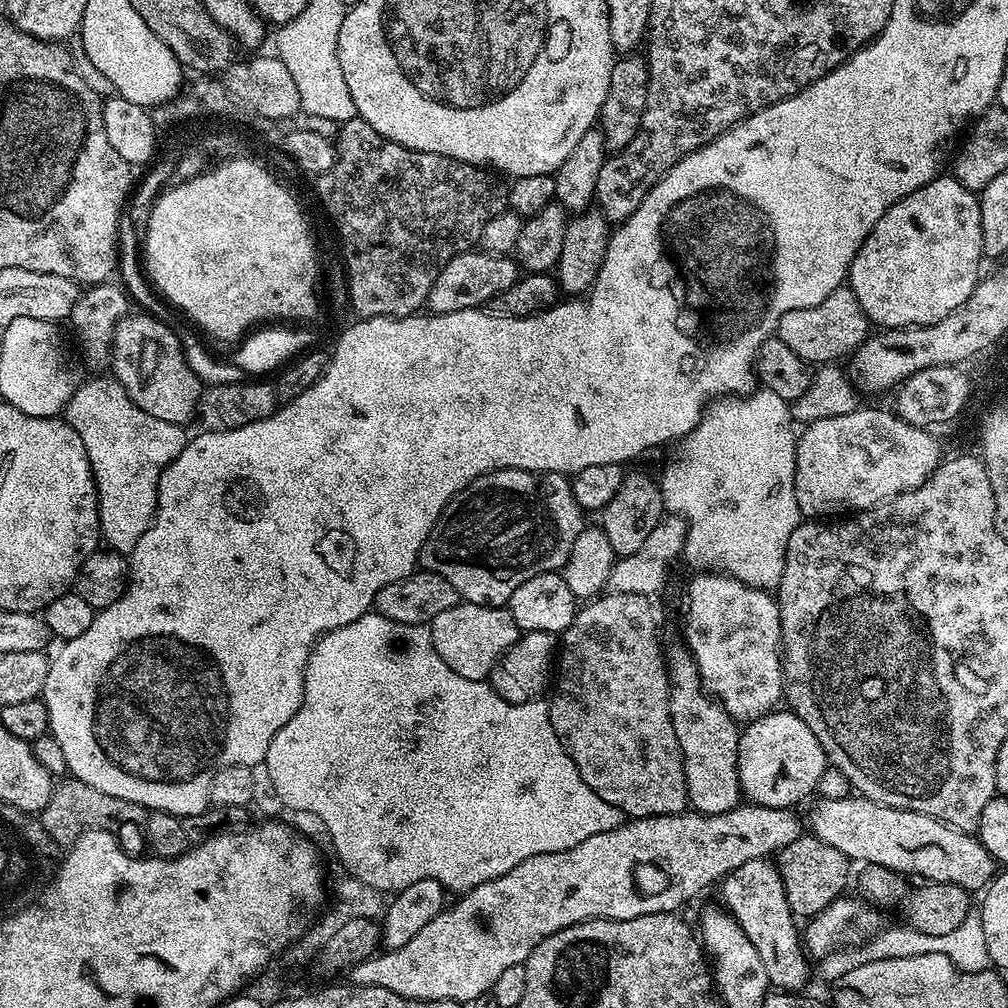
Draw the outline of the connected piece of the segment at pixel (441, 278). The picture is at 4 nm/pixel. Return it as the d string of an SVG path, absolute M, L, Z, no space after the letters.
M483 250L463 252L450 258L450 262L442 266L442 274L434 278L434 286L430 286L426 301L427 311L432 314L454 314L458 310L483 309L488 301L510 290L521 275L522 269L511 255L491 256Z

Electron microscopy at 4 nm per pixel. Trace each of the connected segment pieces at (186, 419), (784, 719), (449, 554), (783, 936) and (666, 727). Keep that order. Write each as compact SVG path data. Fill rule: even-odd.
M138 315L125 316L114 330L111 375L125 394L146 410L146 414L154 414L154 418L162 418L162 422L188 426L200 404L201 380L187 365L179 335L175 331L172 333L165 321L156 320L152 315Z
M777 710L766 714L762 718L751 721L741 731L738 750L740 790L745 801L759 804L761 808L791 809L792 804L816 792L818 782L828 767L830 767L828 756L822 750L822 742L818 742L810 726L806 726L806 722L802 722L802 718L798 718L790 710Z
M500 468L496 472L487 472L484 476L479 476L473 484L462 489L455 500L451 500L444 507L439 522L434 526L434 530L422 546L419 563L427 571L446 578L446 582L450 582L450 586L454 586L454 590L460 596L461 601L469 604L488 604L492 608L498 608L507 605L509 598L514 594L514 590L518 590L518 586L522 586L522 582L530 582L530 578L534 578L543 572L560 572L563 569L564 563L570 558L570 552L574 550L574 542L578 538L578 534L586 527L586 520L584 519L586 519L586 513L574 498L572 481L565 473L527 472L517 468Z
M768 858L751 860L746 866L729 872L719 888L723 907L736 919L738 926L746 930L746 938L754 942L754 950L758 950L758 958L762 958L762 966L766 966L769 985L781 993L803 993L812 972L808 965L810 957L802 943L797 917L793 916L790 902L786 900L779 867Z
M596 598L591 602L585 603L583 607L577 611L574 622L570 622L570 626L562 634L562 651L558 656L558 675L554 680L554 688L556 684L556 697L547 701L548 713L550 714L550 722L556 731L556 737L562 742L562 746L568 751L568 757L576 763L578 770L582 774L582 778L586 782L586 786L590 786L590 790L594 790L594 794L598 794L598 798L602 798L610 806L617 808L621 814L628 818L639 818L642 816L679 816L681 812L689 807L688 791L686 790L686 774L684 773L684 759L682 758L682 750L678 746L678 738L674 734L674 726L670 722L670 702L668 701L668 693L670 685L668 683L668 665L666 663L665 653L660 653L660 636L656 633L656 612L652 609L653 601L648 598L608 598L612 600L604 600L605 598Z

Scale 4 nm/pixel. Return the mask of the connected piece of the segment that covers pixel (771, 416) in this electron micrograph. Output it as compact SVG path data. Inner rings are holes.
M760 386L748 393L747 396L726 396L716 398L709 403L700 417L698 426L690 430L679 441L680 449L676 457L664 468L664 473L658 476L660 493L664 499L664 507L671 515L681 517L688 529L686 542L684 543L683 559L689 560L696 570L723 570L727 575L733 576L743 584L749 584L751 588L763 588L772 590L779 585L780 575L784 569L786 548L790 546L790 534L802 523L798 498L794 490L794 474L796 473L796 442L798 439L797 429L794 427L792 412L789 401L783 400L774 390Z

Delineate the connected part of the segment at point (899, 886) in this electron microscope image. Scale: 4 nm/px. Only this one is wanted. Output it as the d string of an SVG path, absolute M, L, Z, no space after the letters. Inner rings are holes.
M870 864L861 869L859 895L881 910L900 904L905 918L908 919L905 921L922 934L931 936L950 934L950 930L958 930L958 926L962 926L962 922L966 922L966 918L973 911L974 900L972 904L971 898L968 897L971 896L969 889L962 886L928 882L920 886L924 888L908 889L907 882L909 881L901 873L892 871L891 868Z

